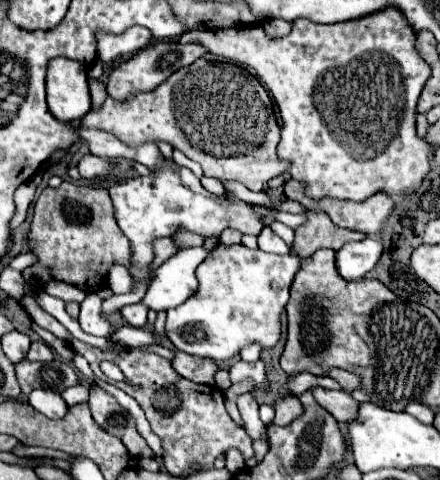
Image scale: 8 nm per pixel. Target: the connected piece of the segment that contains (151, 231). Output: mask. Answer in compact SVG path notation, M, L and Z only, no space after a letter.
M170 167L164 171L156 171L154 177L132 177L132 179L126 179L118 185L112 185L110 189L110 197L112 197L112 203L114 203L114 211L116 211L116 221L118 221L118 227L124 231L124 235L130 239L132 243L132 261L134 261L134 267L130 267L130 273L132 277L138 281L138 287L128 293L128 295L114 295L110 299L104 301L102 305L102 313L104 315L110 315L118 309L122 309L124 305L130 305L130 303L138 303L140 297L144 297L146 293L146 285L144 281L150 277L150 271L148 271L148 263L152 261L152 239L156 237L170 237L176 229L184 227L188 231L194 231L202 237L210 237L210 235L220 235L226 227L232 227L232 229L238 229L242 231L244 235L258 235L264 227L264 223L260 221L260 215L256 215L248 203L236 199L232 193L226 191L226 197L232 201L232 203L216 203L204 195L196 195L192 193L190 189L186 189L182 183L180 183L180 177L176 171L172 171Z

